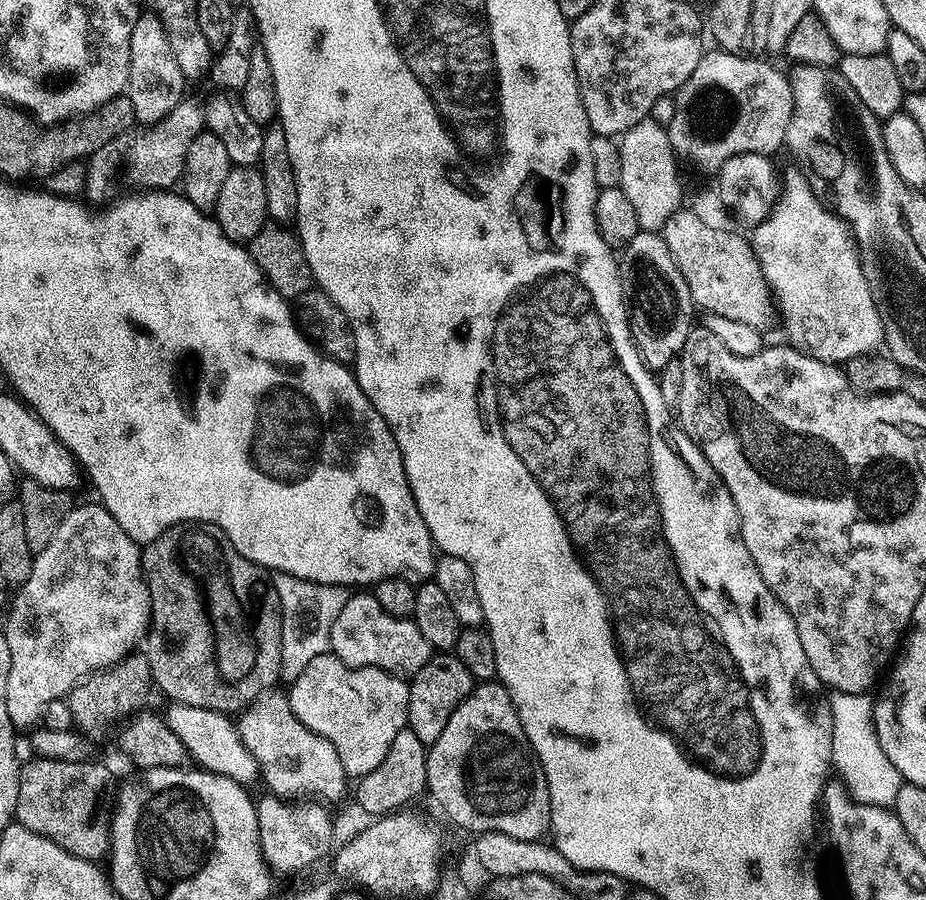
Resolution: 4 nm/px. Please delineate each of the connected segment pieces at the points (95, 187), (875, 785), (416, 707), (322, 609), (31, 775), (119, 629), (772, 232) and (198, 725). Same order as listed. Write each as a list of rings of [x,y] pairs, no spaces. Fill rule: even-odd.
[[[184,98],[160,121],[147,126],[133,126],[127,132],[118,134],[118,138],[110,138],[110,142],[106,142],[106,146],[102,146],[102,150],[98,150],[94,155],[87,157],[88,177],[84,180],[86,196],[89,196],[87,199],[89,201],[100,200],[92,202],[106,202],[115,197],[121,190],[171,189],[175,185],[172,183],[175,180],[177,183],[183,175],[186,150],[190,148],[190,142],[198,133],[205,131],[205,128],[201,105],[191,104],[188,98]]]
[[[832,692],[828,696],[828,705],[832,711],[832,762],[831,767],[838,775],[839,783],[844,785],[845,792],[859,804],[873,804],[879,808],[891,809],[898,798],[898,790],[902,783],[900,771],[886,758],[886,750],[882,750],[882,742],[878,742],[878,734],[872,717],[871,695],[859,692],[846,694]]]
[[[436,654],[410,678],[408,693],[408,723],[407,728],[416,735],[418,742],[431,746],[438,742],[442,730],[446,730],[446,722],[450,722],[450,714],[458,710],[458,706],[472,692],[474,681],[470,670],[462,666],[455,654]]]
[[[278,572],[272,576],[272,585],[280,599],[282,614],[282,654],[280,655],[280,680],[291,682],[306,670],[312,659],[325,655],[330,648],[330,630],[334,618],[346,606],[350,595],[343,584],[323,584],[298,578],[294,574]]]
[[[32,758],[20,770],[15,823],[50,838],[62,850],[83,860],[100,862],[109,855],[114,815],[112,772],[104,764]]]
[[[99,503],[84,504],[73,507],[72,511],[62,518],[62,526],[54,533],[54,538],[50,538],[50,546],[46,550],[35,553],[30,578],[19,585],[16,597],[12,600],[12,609],[8,612],[8,621],[2,624],[2,630],[6,634],[6,646],[10,646],[10,674],[6,678],[6,710],[10,710],[12,723],[17,726],[23,724],[35,725],[43,717],[44,704],[51,700],[58,700],[67,697],[68,693],[76,687],[77,683],[89,674],[97,670],[107,670],[120,663],[125,656],[137,651],[136,643],[143,641],[148,635],[148,630],[152,622],[152,607],[150,606],[150,590],[148,583],[144,581],[144,567],[140,565],[142,555],[141,545],[135,544],[128,537],[126,530],[114,522],[114,518]]]
[[[792,166],[789,169],[785,176],[783,173],[782,191],[772,212],[751,229],[750,243],[762,266],[762,274],[772,288],[782,320],[784,316],[787,339],[800,351],[827,364],[840,366],[850,358],[879,349],[876,347],[884,344],[884,327],[844,221],[822,203],[799,168]]]
[[[175,702],[167,705],[166,719],[174,734],[184,746],[185,753],[197,760],[199,767],[206,772],[217,772],[229,776],[231,780],[249,782],[260,776],[260,767],[243,742],[240,741],[233,721],[223,712],[206,710],[202,706],[186,706]],[[229,720],[229,721],[228,721]]]

